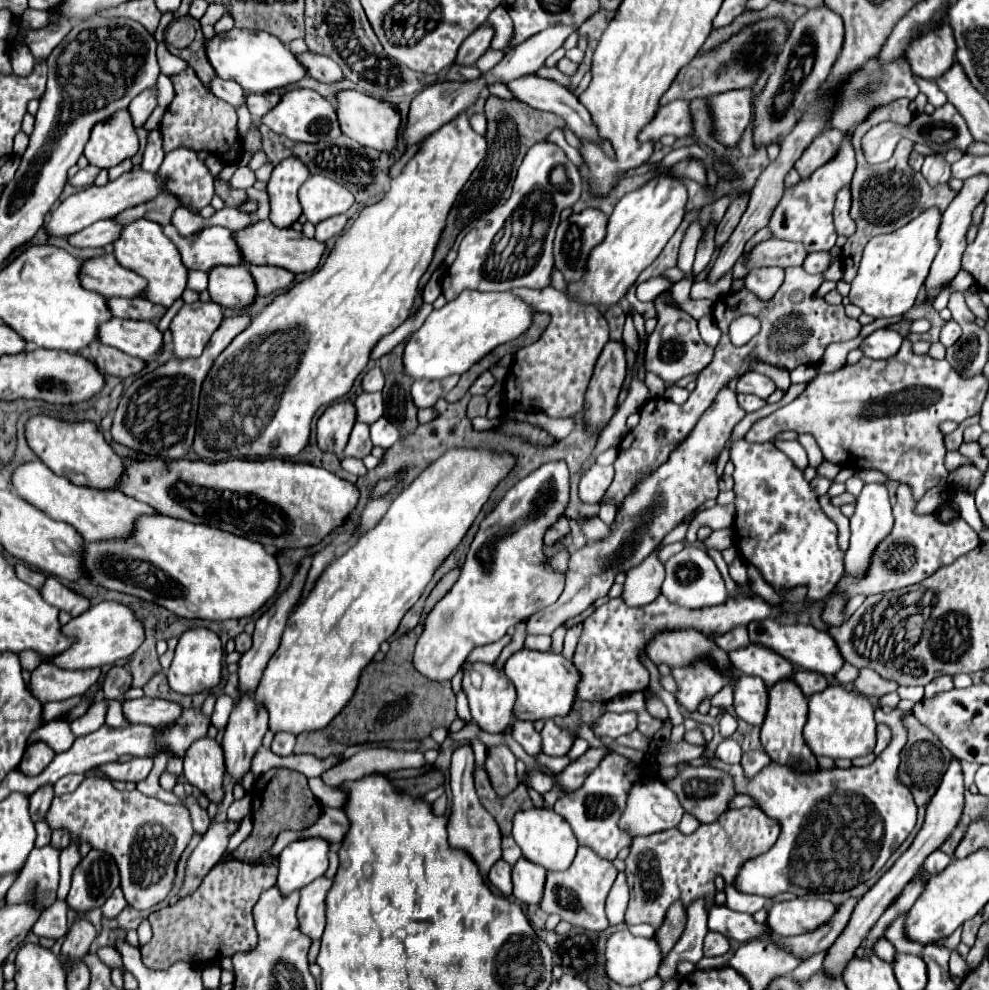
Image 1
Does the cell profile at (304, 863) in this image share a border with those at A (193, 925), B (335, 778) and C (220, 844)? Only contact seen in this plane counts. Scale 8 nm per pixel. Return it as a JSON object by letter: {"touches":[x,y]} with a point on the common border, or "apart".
{"A":{"touches":[276,873]},"B":"apart","C":"apart"}

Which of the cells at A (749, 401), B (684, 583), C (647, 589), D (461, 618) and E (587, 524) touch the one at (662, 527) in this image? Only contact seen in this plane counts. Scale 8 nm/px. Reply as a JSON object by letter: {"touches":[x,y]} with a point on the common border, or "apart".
{"A":{"touches":[738,404]},"B":"apart","C":{"touches":[641,562]},"D":{"touches":[551,604]},"E":{"touches":[602,539]}}

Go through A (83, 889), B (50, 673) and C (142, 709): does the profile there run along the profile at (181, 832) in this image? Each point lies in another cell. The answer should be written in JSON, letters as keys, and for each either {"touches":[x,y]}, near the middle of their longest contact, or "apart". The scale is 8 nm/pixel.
{"A":{"touches":[114,862]},"B":"apart","C":"apart"}

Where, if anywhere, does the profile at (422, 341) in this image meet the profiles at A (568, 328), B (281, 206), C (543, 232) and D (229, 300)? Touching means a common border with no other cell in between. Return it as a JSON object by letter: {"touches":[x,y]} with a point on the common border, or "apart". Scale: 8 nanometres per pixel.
{"A":{"touches":[521,300]},"B":"apart","C":{"touches":[478,290]},"D":"apart"}

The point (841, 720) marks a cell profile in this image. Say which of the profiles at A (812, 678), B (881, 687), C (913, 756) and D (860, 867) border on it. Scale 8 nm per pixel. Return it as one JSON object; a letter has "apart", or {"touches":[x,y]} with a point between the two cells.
{"A":{"touches":[818,691]},"B":{"touches":[859,692]},"C":"apart","D":{"touches":[874,717]}}

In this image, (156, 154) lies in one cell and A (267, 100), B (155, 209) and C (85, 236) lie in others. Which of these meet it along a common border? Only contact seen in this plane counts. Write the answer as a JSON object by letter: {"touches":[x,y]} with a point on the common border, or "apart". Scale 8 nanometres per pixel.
{"A":"apart","B":"apart","C":"apart"}

